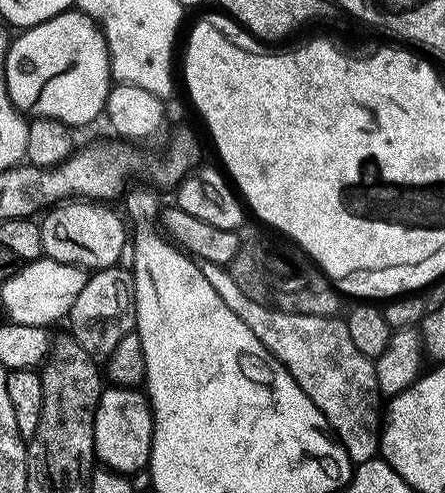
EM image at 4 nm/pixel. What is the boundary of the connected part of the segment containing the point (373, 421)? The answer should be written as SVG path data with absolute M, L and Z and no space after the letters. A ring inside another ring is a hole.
M202 264L205 273L205 281L217 289L217 297L257 333L257 337L269 349L269 353L283 366L297 381L297 385L317 405L317 409L327 419L327 426L333 432L340 445L347 450L352 464L368 463L380 458L381 444L383 442L383 424L385 422L385 399L379 393L379 382L377 381L377 369L375 360L365 357L357 345L353 345L353 337L349 337L349 329L342 318L336 317L326 319L325 317L301 317L300 315L286 315L265 305L257 305L241 293L241 285L232 277L230 270L217 265Z

